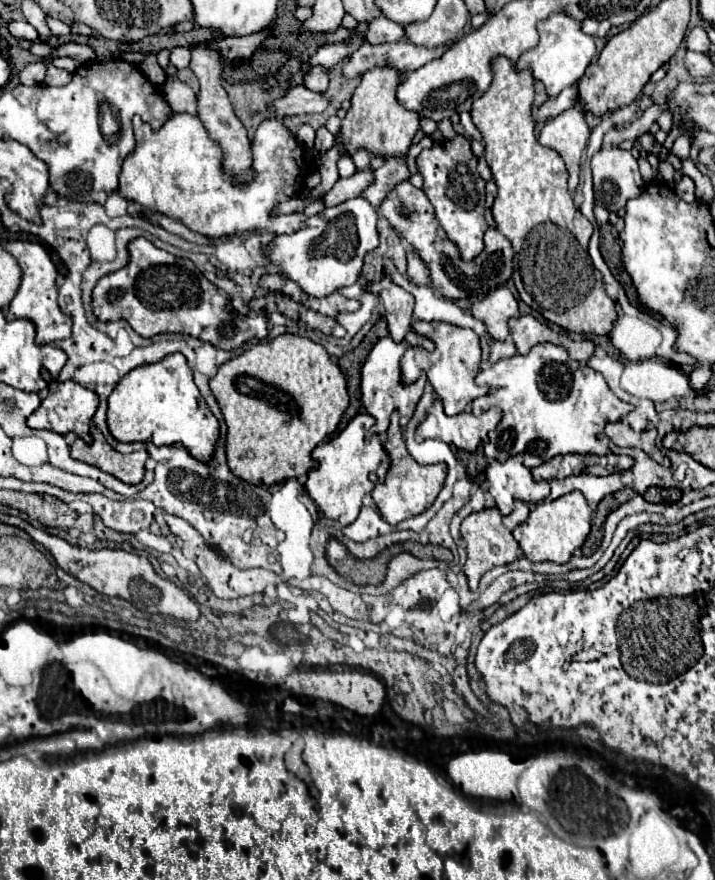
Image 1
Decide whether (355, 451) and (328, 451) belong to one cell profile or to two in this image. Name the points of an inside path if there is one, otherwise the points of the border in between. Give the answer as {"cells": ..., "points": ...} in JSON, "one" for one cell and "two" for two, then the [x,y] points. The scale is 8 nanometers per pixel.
{"cells":"one","points":[[341,454]]}

